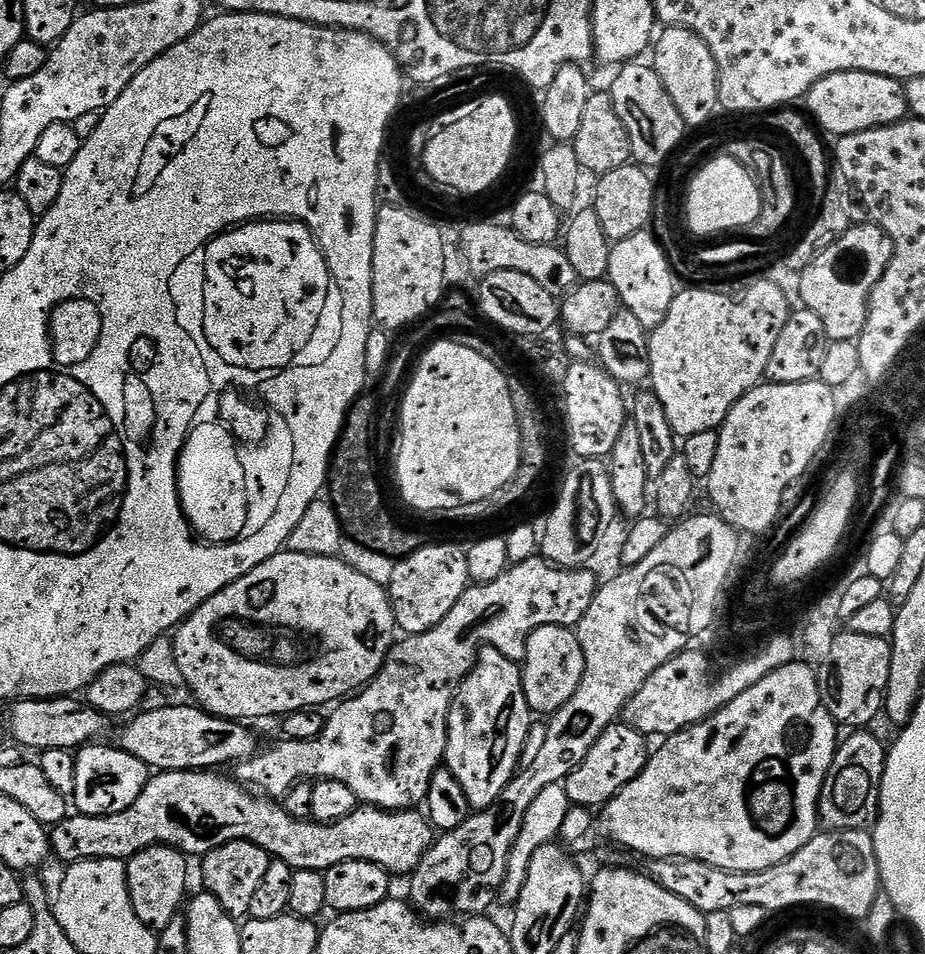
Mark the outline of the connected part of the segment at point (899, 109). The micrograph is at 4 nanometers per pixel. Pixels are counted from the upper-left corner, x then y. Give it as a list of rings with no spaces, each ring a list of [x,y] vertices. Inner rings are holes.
[[[839,72],[819,80],[806,97],[807,115],[832,138],[874,130],[878,126],[897,124],[909,115],[908,99],[901,81],[873,72]]]

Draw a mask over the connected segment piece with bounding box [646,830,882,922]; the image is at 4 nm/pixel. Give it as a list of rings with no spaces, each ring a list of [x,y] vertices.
[[[868,830],[821,831],[812,837],[810,843],[802,846],[802,850],[798,850],[778,866],[761,872],[727,872],[718,866],[710,866],[706,862],[677,856],[669,860],[649,859],[647,864],[647,875],[656,880],[658,886],[670,890],[670,894],[678,894],[682,902],[690,902],[694,910],[704,913],[705,916],[730,912],[732,908],[740,906],[760,906],[768,914],[774,914],[774,912],[782,911],[783,908],[800,908],[803,904],[821,904],[824,908],[833,908],[834,911],[860,922],[870,914],[874,900],[882,891],[878,858],[874,850],[872,833]]]

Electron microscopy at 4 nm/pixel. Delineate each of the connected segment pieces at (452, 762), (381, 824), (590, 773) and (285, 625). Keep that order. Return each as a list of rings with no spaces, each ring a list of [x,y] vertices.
[[[484,645],[477,653],[470,674],[460,684],[455,698],[452,699],[447,720],[447,750],[444,751],[445,767],[448,767],[466,791],[469,807],[477,811],[489,808],[516,775],[532,720],[534,716],[523,691],[521,665],[506,658],[498,649]]]
[[[193,770],[191,772],[156,772],[149,779],[147,786],[138,796],[138,800],[134,802],[126,810],[122,810],[118,814],[110,814],[109,816],[84,816],[81,814],[69,815],[67,820],[55,825],[51,829],[50,839],[52,841],[51,855],[57,856],[58,859],[64,860],[65,865],[77,864],[79,860],[101,860],[102,858],[114,858],[115,860],[123,860],[127,862],[131,856],[138,854],[142,850],[154,847],[155,844],[165,844],[168,848],[178,848],[181,852],[189,857],[203,858],[208,853],[213,852],[218,846],[222,846],[226,842],[234,842],[235,840],[245,840],[246,842],[254,842],[254,846],[262,846],[262,850],[266,850],[269,856],[286,862],[292,869],[301,868],[302,870],[314,870],[315,872],[327,872],[330,866],[338,866],[338,862],[350,862],[351,860],[361,860],[362,862],[374,862],[379,868],[383,868],[389,874],[395,872],[405,872],[411,874],[415,872],[416,867],[422,862],[422,858],[428,853],[429,848],[434,843],[434,829],[425,813],[420,810],[405,810],[402,812],[387,812],[385,808],[373,808],[371,806],[358,806],[354,810],[354,814],[350,814],[346,818],[342,818],[333,824],[318,824],[309,822],[308,820],[295,820],[290,818],[290,814],[275,799],[269,798],[263,794],[257,794],[255,791],[249,790],[239,780],[231,775],[219,776],[221,773],[216,770]]]
[[[617,722],[594,742],[590,754],[582,758],[582,762],[564,780],[565,792],[572,806],[589,810],[603,809],[615,796],[620,793],[646,766],[650,755],[649,741],[638,730],[634,730],[629,724]]]
[[[281,550],[202,602],[175,629],[172,645],[184,684],[196,695],[199,707],[212,716],[253,722],[263,716],[283,718],[303,708],[319,709],[324,706],[320,704],[332,706],[351,697],[376,679],[397,636],[392,599],[381,581],[371,580],[340,556]]]

